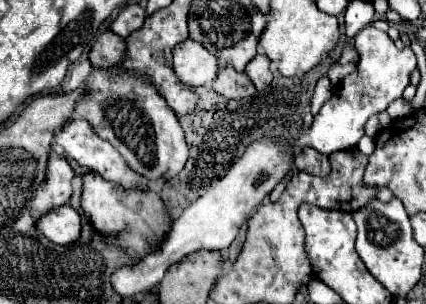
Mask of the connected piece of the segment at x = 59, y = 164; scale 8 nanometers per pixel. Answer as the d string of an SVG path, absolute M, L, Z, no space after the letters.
M55 150L49 152L49 166L45 172L45 182L35 190L33 196L33 218L39 218L51 208L67 204L71 198L71 180L75 172L69 166L67 158L57 154Z

